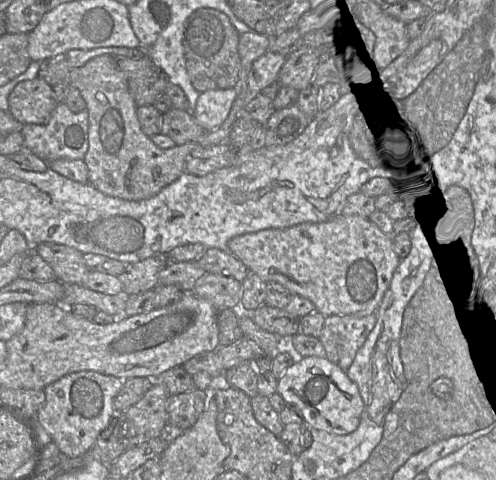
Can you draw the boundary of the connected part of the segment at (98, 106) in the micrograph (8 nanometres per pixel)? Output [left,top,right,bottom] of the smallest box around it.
[68,56,200,201]

